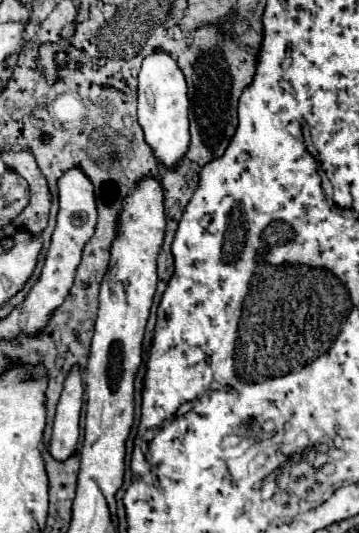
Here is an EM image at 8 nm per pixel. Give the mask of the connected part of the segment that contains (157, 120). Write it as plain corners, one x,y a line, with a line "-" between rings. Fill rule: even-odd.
153,51
143,59
139,71
139,123
145,131
145,139
153,149
155,157
163,161
165,167
173,167
189,145
189,97
185,77
175,61
175,57
167,51

